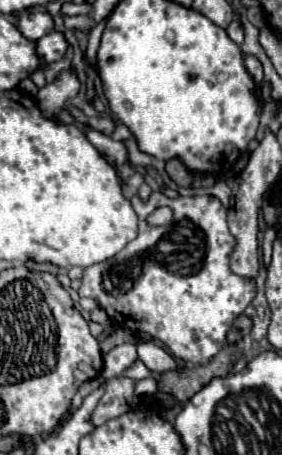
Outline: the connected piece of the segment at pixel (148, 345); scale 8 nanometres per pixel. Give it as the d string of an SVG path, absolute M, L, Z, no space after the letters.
M152 341L138 343L136 349L138 349L138 359L154 373L164 373L168 369L178 367L178 363L172 359L172 355L166 349L160 345L154 345Z

